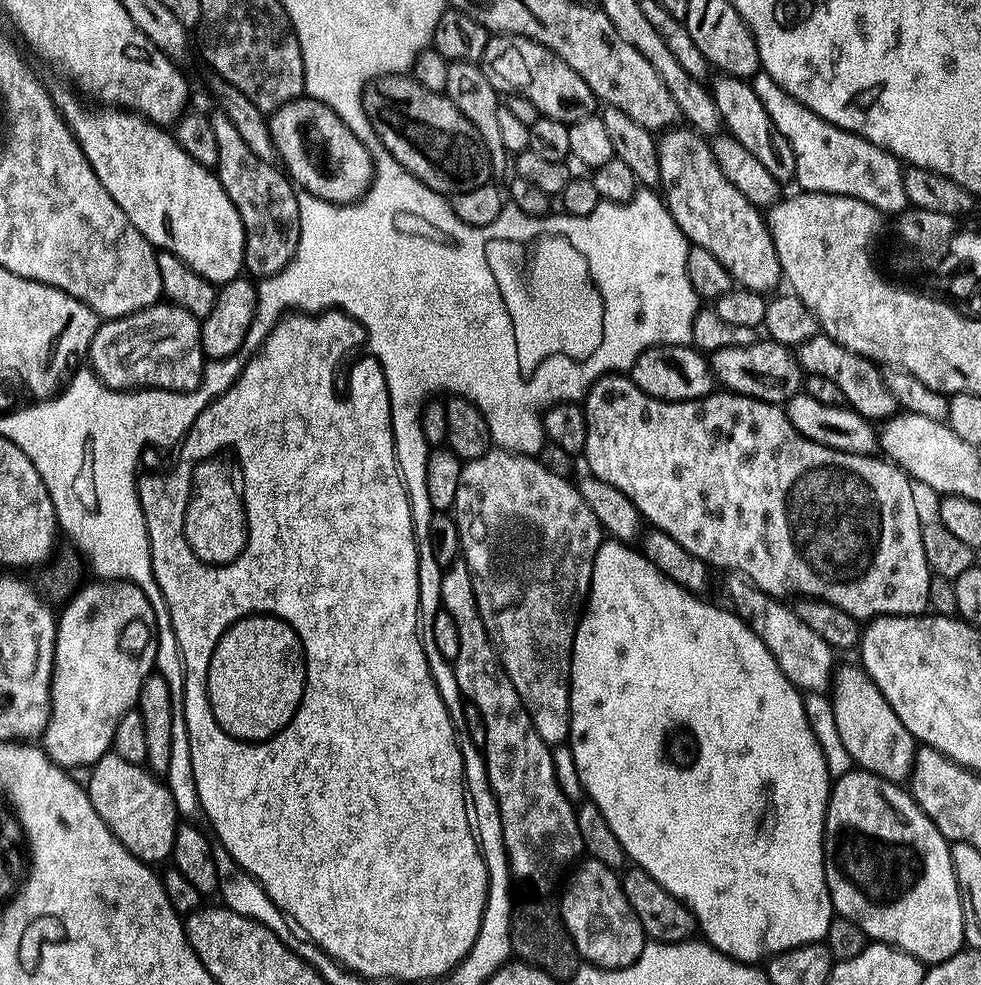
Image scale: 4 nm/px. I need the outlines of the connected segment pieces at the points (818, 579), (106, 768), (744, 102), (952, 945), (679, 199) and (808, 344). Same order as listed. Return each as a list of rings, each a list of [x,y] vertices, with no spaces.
[[[609,374],[602,377],[601,380],[595,380],[592,387],[588,389],[588,395],[582,401],[584,410],[584,417],[586,418],[586,442],[584,443],[584,450],[582,453],[583,459],[588,459],[587,471],[591,475],[597,476],[602,482],[610,482],[610,486],[618,486],[618,490],[622,490],[622,494],[626,494],[626,498],[630,498],[630,502],[634,502],[634,506],[640,511],[641,517],[651,527],[662,530],[666,534],[670,534],[670,538],[674,538],[674,542],[679,542],[686,550],[690,550],[690,554],[694,554],[698,558],[702,558],[702,562],[706,562],[713,569],[724,568],[728,572],[741,572],[754,586],[758,586],[766,594],[775,596],[777,598],[811,598],[814,600],[825,600],[834,606],[838,606],[838,610],[846,610],[846,614],[850,614],[855,620],[867,622],[875,620],[878,616],[919,616],[928,608],[928,591],[930,590],[930,578],[932,573],[928,570],[928,563],[926,562],[926,554],[922,554],[922,534],[920,533],[922,527],[922,519],[920,520],[920,508],[916,505],[916,496],[912,493],[914,489],[913,481],[910,479],[908,473],[895,464],[889,462],[887,459],[879,458],[875,455],[859,456],[858,454],[850,454],[842,450],[834,450],[822,446],[813,440],[807,440],[802,434],[798,434],[798,430],[794,430],[794,426],[788,421],[788,413],[781,405],[767,404],[761,400],[755,400],[749,396],[737,396],[735,392],[727,390],[716,390],[711,394],[703,396],[700,400],[659,400],[650,394],[646,394],[640,389],[636,383],[624,374]]]
[[[111,750],[98,763],[91,765],[88,774],[86,791],[90,802],[94,810],[98,810],[98,818],[106,822],[114,838],[118,838],[118,842],[122,842],[122,846],[126,846],[126,850],[130,850],[130,854],[134,854],[143,864],[157,866],[156,864],[161,863],[160,865],[163,865],[171,857],[178,827],[176,803],[174,798],[170,798],[167,783],[159,775],[149,772],[144,764],[126,762],[126,758],[118,758],[118,754]]]
[[[720,74],[715,78],[717,80],[711,82],[710,91],[727,135],[742,142],[742,146],[746,146],[746,150],[750,150],[750,154],[754,154],[754,158],[758,158],[758,162],[762,162],[762,166],[766,166],[766,171],[774,174],[776,180],[791,181],[796,174],[794,150],[790,150],[790,142],[782,138],[778,126],[770,122],[770,114],[766,114],[766,106],[762,106],[758,94],[754,94],[751,83],[738,76]]]
[[[863,770],[835,777],[824,819],[824,869],[833,909],[862,926],[869,941],[901,948],[925,966],[946,962],[965,947],[964,915],[949,841],[901,785]]]
[[[673,126],[659,137],[657,156],[661,168],[659,187],[662,189],[662,199],[668,206],[668,213],[688,239],[689,245],[710,250],[722,266],[732,275],[733,281],[741,288],[749,288],[755,292],[771,293],[776,283],[781,283],[782,273],[778,254],[774,250],[772,235],[768,233],[768,225],[761,209],[753,206],[741,192],[722,174],[718,162],[712,153],[712,145],[703,135],[697,134],[691,127]]]
[[[817,334],[814,338],[802,342],[799,348],[795,349],[794,355],[807,375],[830,378],[830,382],[835,382],[842,390],[845,401],[852,411],[860,413],[869,422],[883,422],[889,416],[897,415],[896,399],[894,394],[890,394],[890,390],[886,390],[886,382],[881,369],[865,356],[846,350],[846,346],[834,342],[823,334]]]

